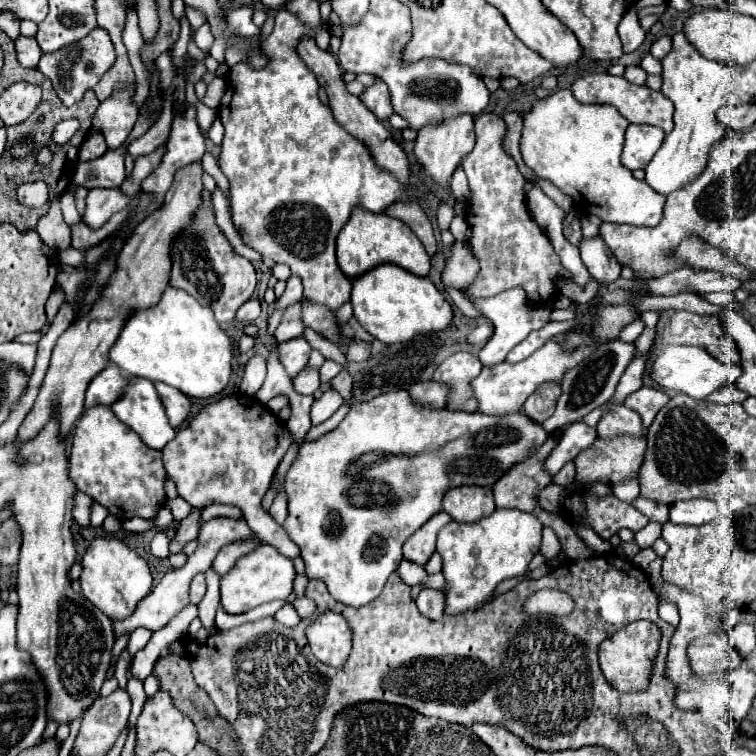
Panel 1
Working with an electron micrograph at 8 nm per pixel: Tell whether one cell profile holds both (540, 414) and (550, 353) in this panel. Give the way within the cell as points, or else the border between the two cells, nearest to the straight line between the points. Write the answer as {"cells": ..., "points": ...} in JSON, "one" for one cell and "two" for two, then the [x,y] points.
{"cells":"two","points":[[523,410],[526,399],[542,383],[556,382],[560,384]]}

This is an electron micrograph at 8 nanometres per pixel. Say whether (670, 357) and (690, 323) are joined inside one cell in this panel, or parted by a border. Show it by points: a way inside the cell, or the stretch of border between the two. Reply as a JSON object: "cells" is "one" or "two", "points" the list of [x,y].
{"cells":"two","points":[[665,344],[701,347],[712,357],[718,359],[720,363],[724,363],[724,365],[740,365]]}

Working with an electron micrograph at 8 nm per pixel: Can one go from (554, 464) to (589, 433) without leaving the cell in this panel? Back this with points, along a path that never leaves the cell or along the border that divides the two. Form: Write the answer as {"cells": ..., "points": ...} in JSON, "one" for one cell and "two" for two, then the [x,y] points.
{"cells":"one","points":[[562,452]]}

